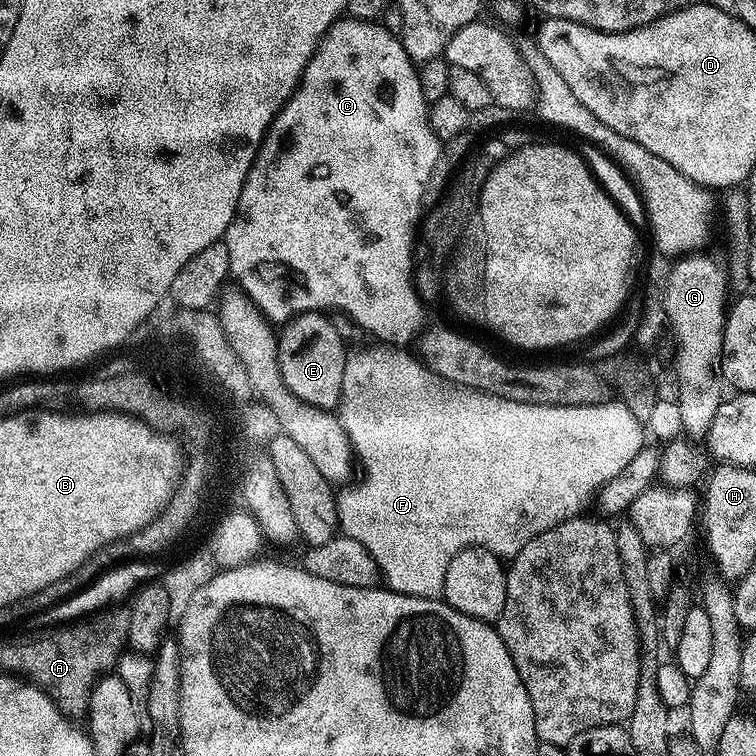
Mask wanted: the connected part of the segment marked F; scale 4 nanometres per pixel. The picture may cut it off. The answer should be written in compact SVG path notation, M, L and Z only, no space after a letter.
M376 346L376 347L380 347L380 348L364 348L364 349L362 349L362 350L361 350L361 352L354 352L354 350L352 350L352 351L349 351L349 352L348 352L348 361L347 361L347 362L346 362L346 370L342 370L342 394L341 394L341 395L340 395L340 403L339 403L339 405L338 405L338 415L339 415L339 418L340 418L340 424L341 424L341 426L343 426L343 427L344 427L344 429L345 429L345 430L346 430L346 434L347 434L347 435L348 435L348 437L349 437L349 438L350 438L350 442L351 442L351 443L352 443L352 450L353 450L353 453L355 453L355 455L356 455L356 456L357 456L357 457L358 457L358 464L359 464L359 467L360 467L360 464L361 464L361 466L362 466L362 467L364 467L364 486L363 486L363 487L362 487L362 488L360 488L360 489L356 489L356 488L352 488L352 487L349 487L349 488L348 488L348 489L345 489L345 490L344 490L344 491L346 491L346 492L344 492L344 491L341 491L341 492L340 492L340 493L339 493L339 495L337 495L337 498L336 498L336 509L337 509L337 510L338 510L338 522L339 522L339 523L340 523L340 532L341 532L341 533L343 533L343 535L346 535L346 536L349 536L349 537L350 537L350 538L354 538L354 542L362 542L362 546L366 546L366 550L370 550L370 554L371 554L371 555L372 555L372 557L373 557L373 558L374 558L374 562L375 562L375 563L376 563L376 566L377 566L377 569L378 569L378 572L379 572L379 575L380 575L380 576L381 576L381 577L382 577L382 580L383 580L383 583L384 583L384 584L385 584L385 585L387 585L387 587L388 587L388 588L389 588L389 589L391 589L391 591L394 591L394 592L401 592L401 593L402 593L402 594L406 594L406 595L407 595L407 596L417 596L417 597L418 597L418 598L426 598L426 599L427 599L427 600L434 600L434 599L437 599L437 598L440 598L440 597L443 597L443 594L444 594L444 588L443 588L443 582L444 582L444 581L445 581L445 579L446 579L446 570L448 570L448 569L449 569L449 565L450 565L450 560L451 560L451 559L452 559L452 558L454 558L454 556L455 556L455 555L456 555L456 554L458 554L458 552L459 552L459 551L462 551L462 549L464 549L464 548L468 548L468 547L484 547L484 548L485 548L485 549L486 549L486 550L490 550L490 551L492 551L492 552L493 552L493 553L494 553L494 554L495 554L495 555L496 555L496 556L498 556L498 557L501 557L501 558L511 558L511 557L513 557L513 556L517 556L517 555L518 555L518 554L519 554L519 553L520 553L520 551L521 551L521 550L522 550L522 546L526 546L526 542L530 542L530 541L531 541L531 540L533 540L533 538L535 538L535 536L537 536L537 535L538 535L538 534L542 534L542 533L543 533L543 532L545 532L545 531L546 531L546 530L550 530L550 529L551 529L551 528L553 528L553 527L554 527L554 526L558 526L558 525L559 525L559 524L560 524L560 523L562 523L562 522L563 522L563 521L564 521L564 520L566 520L566 519L569 519L569 518L571 518L571 517L573 517L573 516L575 516L575 515L577 515L577 513L579 513L579 512L580 512L580 511L581 511L581 509L580 509L580 507L582 507L582 506L583 506L583 504L584 504L584 503L586 503L586 502L587 502L587 500L588 500L588 499L590 499L590 498L591 498L591 496L592 496L592 499L593 499L593 496L594 496L594 494L596 494L596 493L599 493L599 491L600 491L600 488L601 488L601 486L602 486L602 485L604 485L604 484L605 484L605 483L606 483L606 482L610 482L610 478L614 478L614 477L615 477L615 476L617 476L617 475L618 475L618 474L622 474L622 470L626 470L626 466L630 466L630 462L631 462L631 461L632 461L632 459L633 459L633 458L634 458L634 454L638 454L638 453L639 453L639 452L640 452L640 449L641 449L641 448L643 448L643 447L645 447L645 444L646 444L646 440L644 440L644 438L645 438L645 439L646 439L646 428L645 428L645 425L644 425L644 424L643 424L643 423L640 423L640 421L639 421L639 420L638 420L638 418L634 418L634 415L632 415L632 414L631 414L631 412L630 412L630 410L629 410L629 409L628 409L628 408L627 408L627 406L625 406L625 405L624 405L624 404L623 404L623 403L621 403L621 402L615 402L615 404L611 404L611 402L605 402L605 403L603 403L603 404L591 404L591 405L590 405L590 406L538 406L538 405L537 405L537 404L523 404L523 403L522 403L522 402L514 402L514 401L513 401L513 400L508 400L508 399L506 399L506 398L498 398L498 397L497 397L497 396L495 396L495 395L494 395L494 394L490 394L490 393L489 393L489 392L479 392L479 391L478 391L478 390L474 390L474 389L473 389L473 388L464 388L464 387L463 387L463 386L462 386L462 385L460 385L460 384L451 384L451 383L450 383L450 382L449 382L449 380L444 380L444 379L442 379L442 377L440 377L440 376L439 376L439 375L438 375L438 374L434 374L434 373L433 373L433 372L431 372L431 370L430 370L430 369L428 369L428 368L427 368L427 367L426 367L426 366L425 366L425 365L424 365L424 364L423 364L423 363L422 363L422 362L421 362L421 361L420 361L420 360L419 360L419 359L417 359L417 357L416 357L416 356L415 356L415 355L413 355L413 353L412 353L412 356L413 356L413 357L412 357L412 356L411 356L411 354L410 354L410 353L408 353L408 352L404 352L404 351L408 351L408 350L401 350L401 349L400 349L400 348L399 348L399 347L396 347L396 346Z

